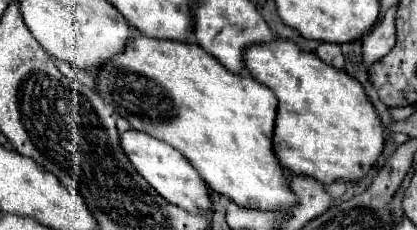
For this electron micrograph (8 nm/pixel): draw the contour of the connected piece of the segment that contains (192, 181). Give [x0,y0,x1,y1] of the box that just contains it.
[120,130,212,212]

